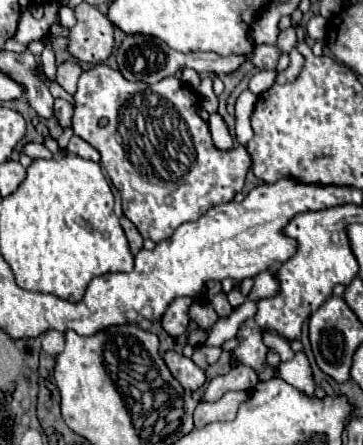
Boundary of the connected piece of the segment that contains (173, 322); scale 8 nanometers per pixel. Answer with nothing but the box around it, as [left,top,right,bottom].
[161,296,195,338]

